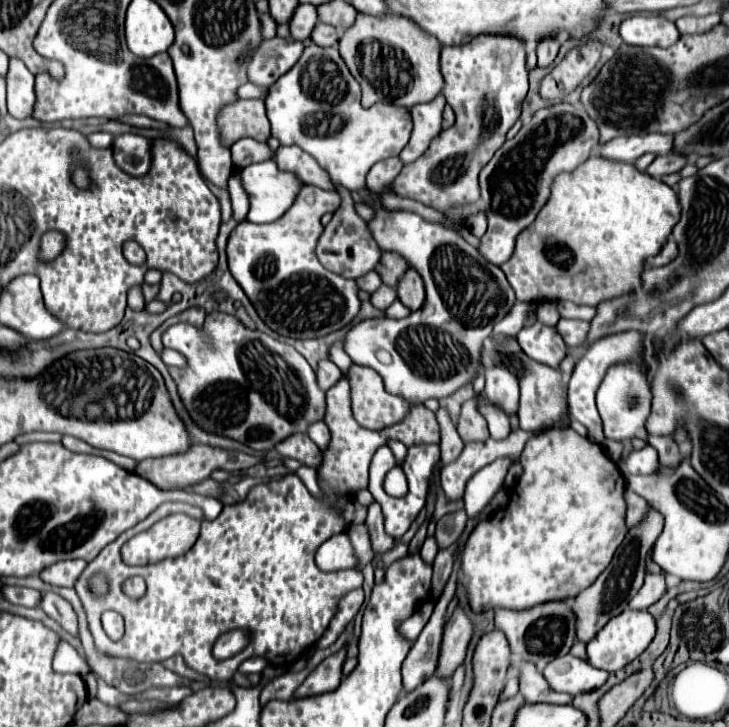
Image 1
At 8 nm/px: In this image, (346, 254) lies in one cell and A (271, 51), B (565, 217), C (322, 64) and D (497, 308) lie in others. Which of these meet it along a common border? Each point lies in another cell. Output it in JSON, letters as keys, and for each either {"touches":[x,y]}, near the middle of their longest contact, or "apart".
{"A":"apart","B":"apart","C":{"touches":[344,187]},"D":{"touches":[374,237]}}

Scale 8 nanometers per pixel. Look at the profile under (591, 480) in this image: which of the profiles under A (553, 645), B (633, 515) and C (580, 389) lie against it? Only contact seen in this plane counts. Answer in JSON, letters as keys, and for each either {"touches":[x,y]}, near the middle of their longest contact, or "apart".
{"A":{"touches":[532,606]},"B":{"touches":[625,508]},"C":{"touches":[593,440]}}

